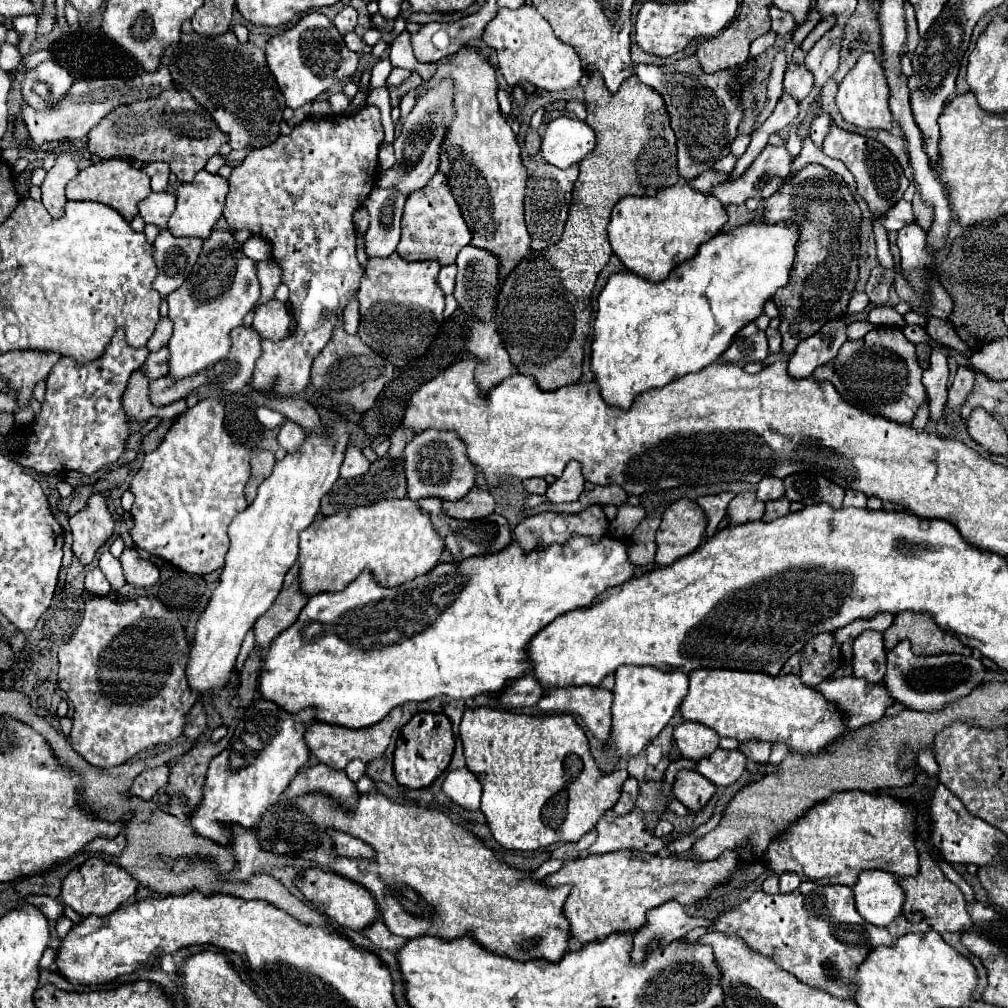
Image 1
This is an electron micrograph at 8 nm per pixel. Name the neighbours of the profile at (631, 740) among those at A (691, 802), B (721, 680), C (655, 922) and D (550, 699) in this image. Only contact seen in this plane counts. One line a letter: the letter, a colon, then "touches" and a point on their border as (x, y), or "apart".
A: apart
B: touches (686, 692)
C: apart
D: touches (611, 717)

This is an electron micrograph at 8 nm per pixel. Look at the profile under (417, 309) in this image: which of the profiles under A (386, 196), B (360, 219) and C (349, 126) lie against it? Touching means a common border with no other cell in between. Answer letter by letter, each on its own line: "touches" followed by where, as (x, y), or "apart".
A: touches (382, 257)
B: apart
C: touches (360, 281)

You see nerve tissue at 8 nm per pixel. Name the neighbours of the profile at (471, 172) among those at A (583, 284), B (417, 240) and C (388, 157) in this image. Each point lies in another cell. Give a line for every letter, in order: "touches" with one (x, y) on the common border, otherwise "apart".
A: touches (515, 267)
B: touches (457, 204)
C: apart

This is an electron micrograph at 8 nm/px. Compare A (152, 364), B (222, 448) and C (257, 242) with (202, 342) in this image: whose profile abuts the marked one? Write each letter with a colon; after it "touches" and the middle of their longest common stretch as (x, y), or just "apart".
A: touches (168, 360)
B: apart
C: touches (246, 254)

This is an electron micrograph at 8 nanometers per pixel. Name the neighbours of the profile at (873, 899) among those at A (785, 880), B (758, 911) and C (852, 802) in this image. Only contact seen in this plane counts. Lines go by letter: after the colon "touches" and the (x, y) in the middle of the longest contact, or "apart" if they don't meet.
A: apart
B: touches (861, 915)
C: touches (873, 869)

